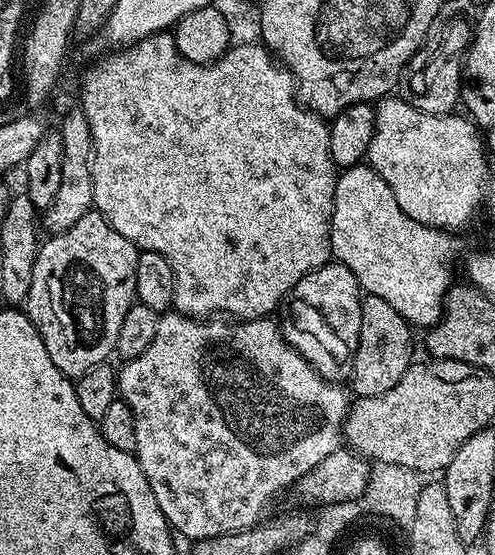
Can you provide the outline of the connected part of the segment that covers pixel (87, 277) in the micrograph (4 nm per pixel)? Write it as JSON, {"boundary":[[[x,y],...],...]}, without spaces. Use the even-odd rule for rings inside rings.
{"boundary":[[[97,212],[80,216],[72,228],[47,239],[38,247],[36,268],[32,268],[32,288],[24,309],[32,324],[36,324],[44,340],[44,348],[48,348],[48,356],[52,356],[52,364],[56,364],[67,378],[77,380],[84,372],[107,361],[111,357],[109,354],[115,353],[120,324],[124,324],[124,316],[128,316],[130,307],[136,302],[136,260],[140,251]]]}

